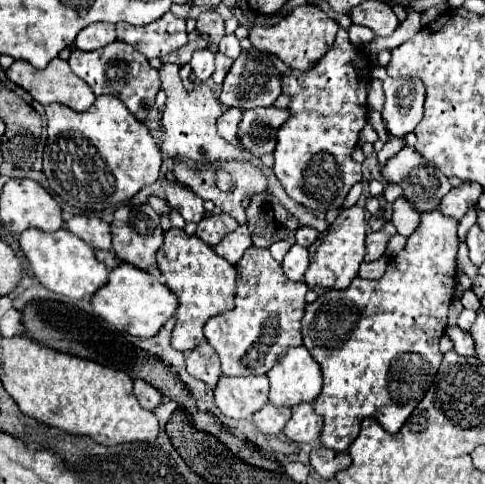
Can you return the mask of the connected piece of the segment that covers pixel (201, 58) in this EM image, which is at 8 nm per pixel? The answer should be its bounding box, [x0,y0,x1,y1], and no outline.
[189,48,215,80]

